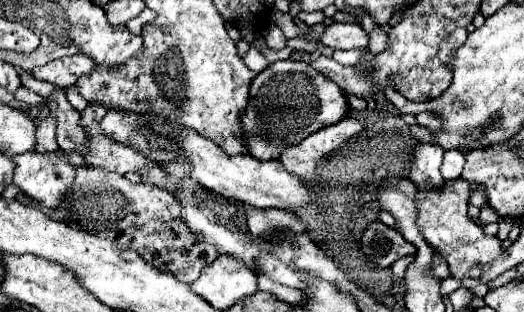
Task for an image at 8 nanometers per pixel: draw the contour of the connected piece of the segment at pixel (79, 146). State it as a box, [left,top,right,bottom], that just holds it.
[46,89,86,155]

